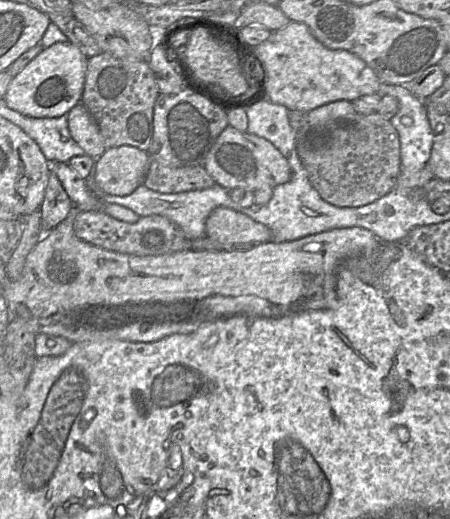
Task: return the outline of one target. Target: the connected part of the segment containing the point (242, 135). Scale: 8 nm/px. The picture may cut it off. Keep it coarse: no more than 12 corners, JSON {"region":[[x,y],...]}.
{"region":[[228,125],[203,167],[226,188],[288,182],[268,140]]}

